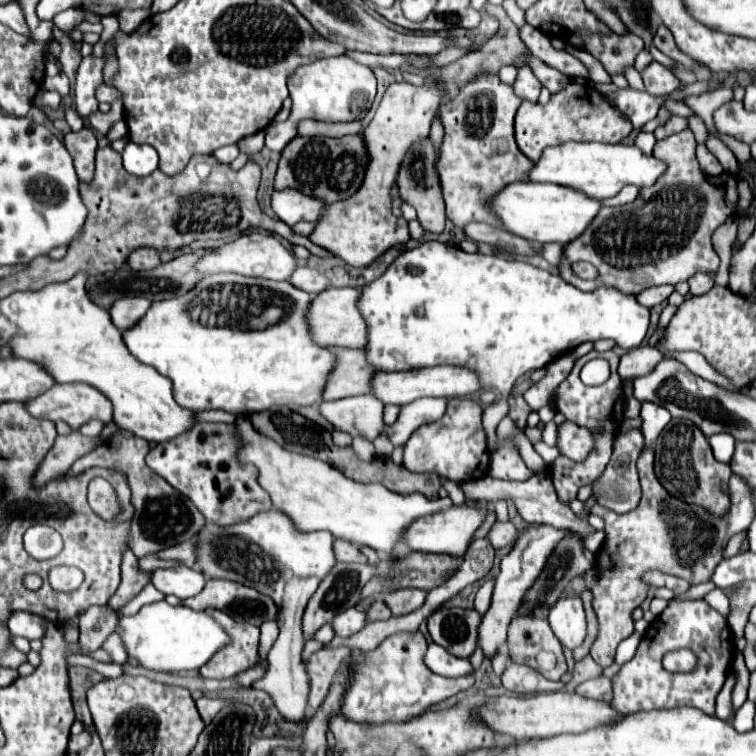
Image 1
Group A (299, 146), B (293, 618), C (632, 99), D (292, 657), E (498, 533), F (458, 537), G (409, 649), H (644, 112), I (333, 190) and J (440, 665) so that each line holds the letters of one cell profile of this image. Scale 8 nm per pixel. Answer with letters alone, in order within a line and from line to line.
A I
B D
C H
E
F
G
J

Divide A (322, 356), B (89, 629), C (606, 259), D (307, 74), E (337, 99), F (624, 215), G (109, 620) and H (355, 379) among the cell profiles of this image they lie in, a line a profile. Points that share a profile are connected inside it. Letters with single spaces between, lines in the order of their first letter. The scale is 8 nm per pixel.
A
B G
C F
D E
H

